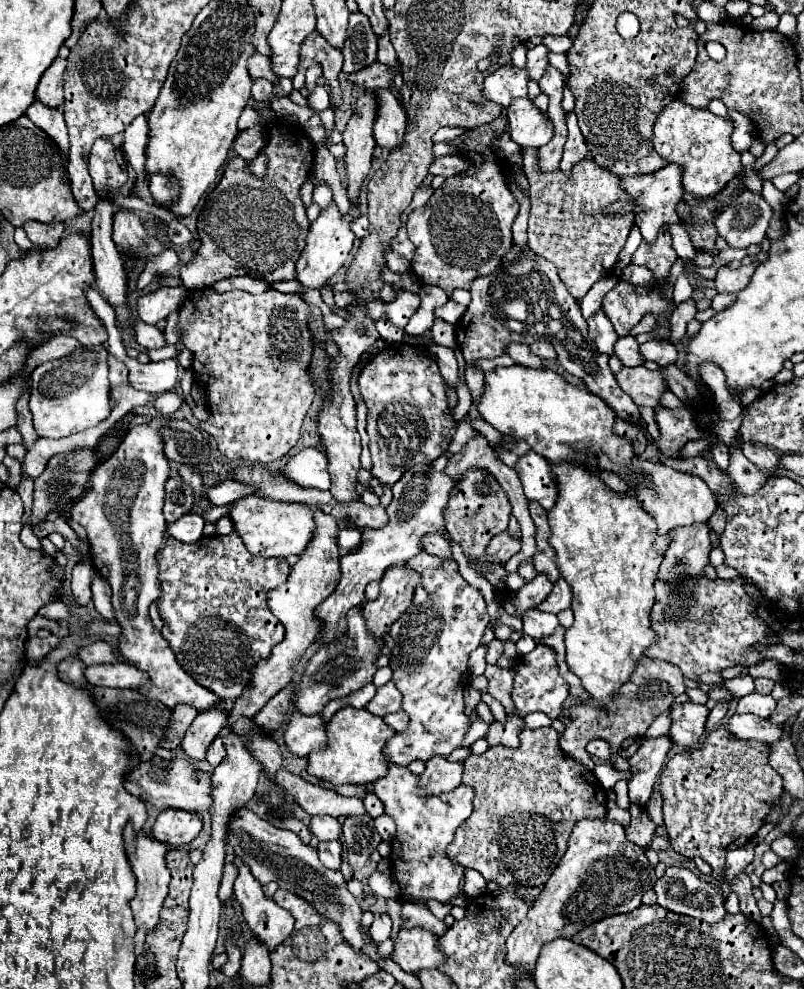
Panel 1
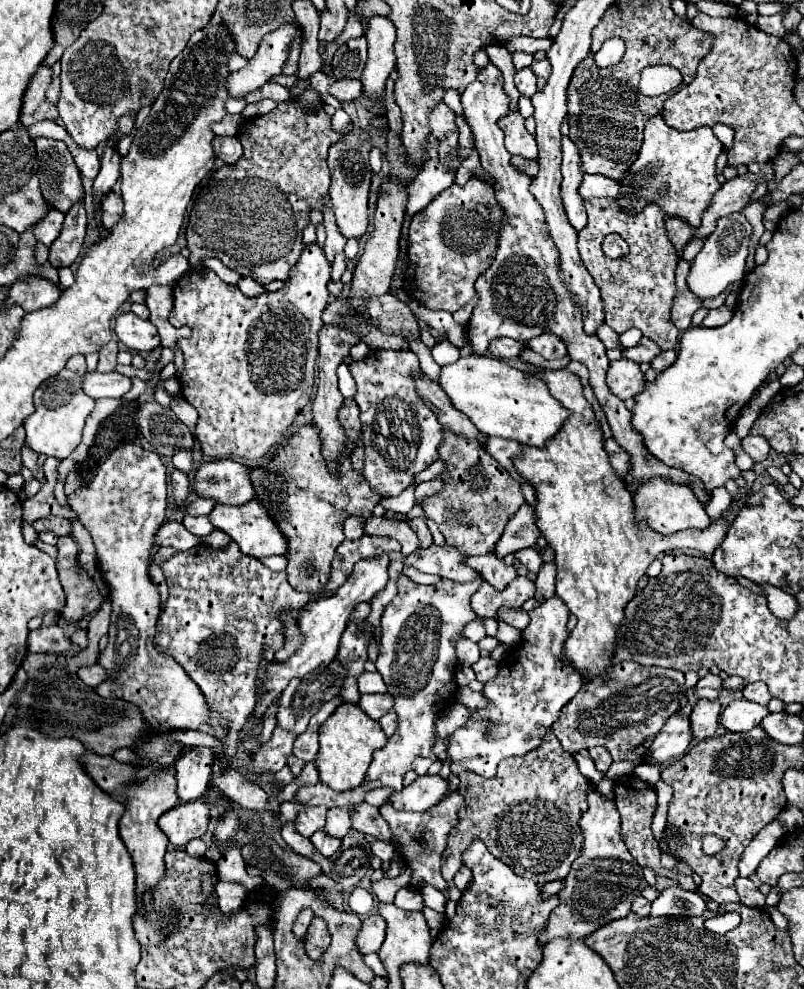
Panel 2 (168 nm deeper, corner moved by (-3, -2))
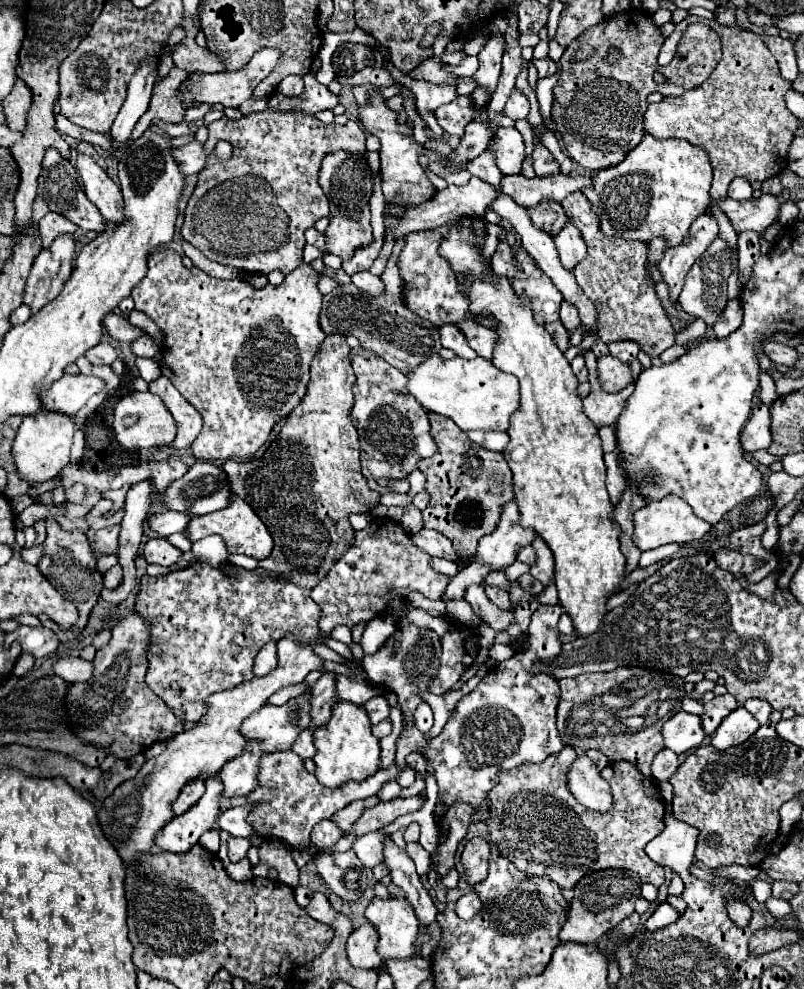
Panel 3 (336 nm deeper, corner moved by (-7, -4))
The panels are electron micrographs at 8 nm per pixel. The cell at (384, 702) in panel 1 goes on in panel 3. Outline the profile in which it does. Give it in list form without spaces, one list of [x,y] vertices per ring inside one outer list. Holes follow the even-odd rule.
[[[382,695],[368,699],[368,701],[364,703],[364,709],[368,711],[370,721],[372,721],[374,725],[380,723],[380,721],[384,721],[384,719],[388,717],[388,713],[390,713],[390,705],[388,705],[386,697],[382,697]]]

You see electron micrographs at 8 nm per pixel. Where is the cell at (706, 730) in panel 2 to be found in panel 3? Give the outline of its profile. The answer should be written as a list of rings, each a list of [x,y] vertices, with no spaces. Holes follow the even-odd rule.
[[[726,693],[722,697],[714,697],[712,701],[704,703],[704,713],[700,715],[704,733],[712,735],[718,729],[718,725],[724,721],[724,717],[730,715],[736,707],[738,707],[738,703],[730,693]]]

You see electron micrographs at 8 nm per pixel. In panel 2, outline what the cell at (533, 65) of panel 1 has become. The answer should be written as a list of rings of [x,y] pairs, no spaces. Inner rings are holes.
[[[526,67],[514,75],[514,85],[520,91],[520,95],[526,95],[526,97],[532,97],[538,91],[536,89],[536,75],[532,73],[530,67]]]

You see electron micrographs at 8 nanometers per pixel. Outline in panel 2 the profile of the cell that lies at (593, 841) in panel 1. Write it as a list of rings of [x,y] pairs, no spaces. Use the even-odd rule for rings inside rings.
[[[598,785],[590,787],[590,791],[586,793],[586,801],[588,811],[580,819],[584,849],[582,855],[572,863],[572,869],[566,877],[566,887],[558,893],[560,905],[550,913],[548,925],[540,935],[540,945],[546,945],[556,937],[584,939],[598,927],[626,917],[630,913],[632,901],[646,887],[642,867],[632,859],[620,837],[620,815],[614,801],[606,799],[598,791]]]

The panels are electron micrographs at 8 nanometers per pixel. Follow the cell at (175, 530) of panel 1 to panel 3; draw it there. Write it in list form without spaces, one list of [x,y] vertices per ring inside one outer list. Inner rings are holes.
[[[154,537],[150,539],[146,545],[144,545],[144,551],[142,551],[144,559],[148,563],[158,563],[158,565],[164,565],[164,567],[170,567],[174,565],[184,553],[174,547],[166,537]]]

